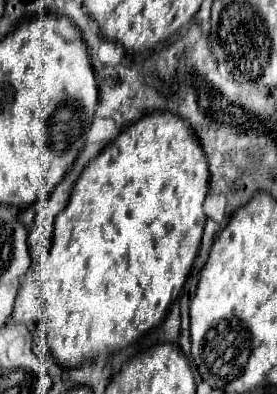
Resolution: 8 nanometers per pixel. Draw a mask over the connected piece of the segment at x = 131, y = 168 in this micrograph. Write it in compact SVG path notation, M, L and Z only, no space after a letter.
M152 111L146 113L142 119L136 123L128 125L118 133L118 137L108 143L100 155L96 155L82 171L78 177L70 201L66 209L56 217L54 221L54 239L52 239L52 251L46 261L46 273L42 279L42 297L44 297L44 315L46 315L46 327L48 327L48 347L58 363L64 367L78 367L78 363L92 359L100 353L114 353L130 345L134 339L149 332L151 329L160 325L166 311L170 305L176 301L180 295L184 281L192 269L192 263L198 255L206 215L204 215L204 197L208 193L208 161L204 157L204 151L198 143L198 137L194 135L192 127L180 119L178 115L170 111Z

